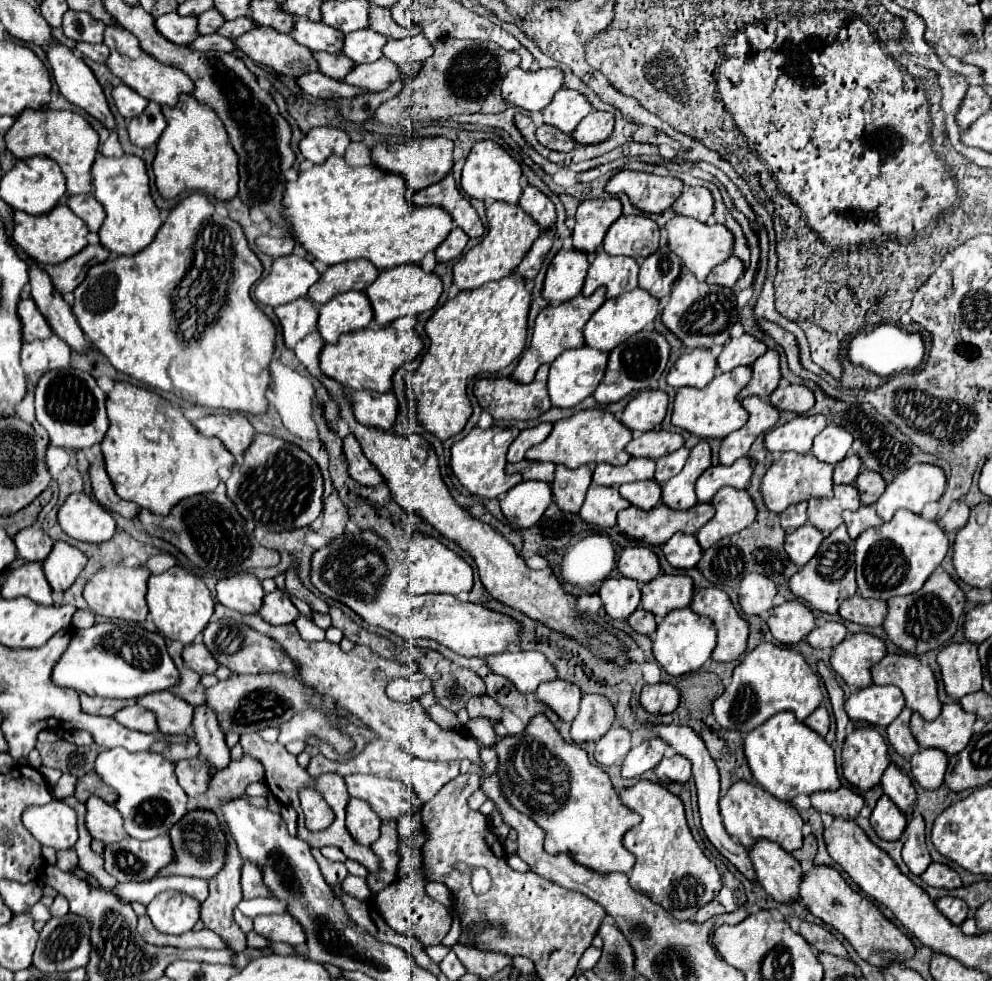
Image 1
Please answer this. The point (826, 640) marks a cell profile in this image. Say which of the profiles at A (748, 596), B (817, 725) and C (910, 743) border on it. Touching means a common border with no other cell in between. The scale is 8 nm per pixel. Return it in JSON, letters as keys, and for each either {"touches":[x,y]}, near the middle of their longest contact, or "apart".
{"A":"apart","B":"apart","C":"apart"}

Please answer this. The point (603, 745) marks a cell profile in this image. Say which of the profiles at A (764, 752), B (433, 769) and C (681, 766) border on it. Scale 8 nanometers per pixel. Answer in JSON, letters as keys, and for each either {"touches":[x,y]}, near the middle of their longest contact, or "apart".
{"A":"apart","B":"apart","C":"apart"}

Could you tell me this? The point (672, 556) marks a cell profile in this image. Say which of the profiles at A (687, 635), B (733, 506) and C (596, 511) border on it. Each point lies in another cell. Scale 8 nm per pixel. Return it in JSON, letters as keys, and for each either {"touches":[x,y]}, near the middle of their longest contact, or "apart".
{"A":"apart","B":{"touches":[698,543]},"C":"apart"}

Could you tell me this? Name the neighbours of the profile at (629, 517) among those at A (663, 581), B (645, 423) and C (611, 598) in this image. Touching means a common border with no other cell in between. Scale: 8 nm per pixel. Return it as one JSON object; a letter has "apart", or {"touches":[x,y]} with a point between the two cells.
{"A":"apart","B":"apart","C":"apart"}

